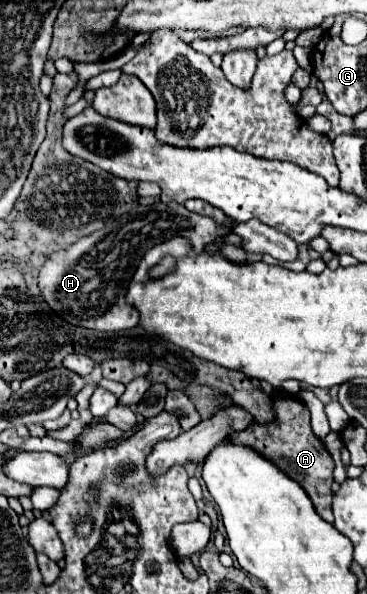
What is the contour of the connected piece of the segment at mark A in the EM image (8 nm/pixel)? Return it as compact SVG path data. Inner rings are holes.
M277 393L275 403L273 403L273 411L277 413L275 423L269 423L269 425L253 423L249 429L245 429L241 433L233 433L227 441L249 445L249 447L257 449L263 457L273 461L283 473L287 473L291 479L295 479L307 491L307 495L311 497L317 513L327 523L333 523L333 513L331 513L333 491L331 491L331 483L333 483L335 463L333 463L329 451L325 449L323 441L317 439L315 433L311 431L307 405L303 401L299 401L299 399L293 399L293 397L295 395Z

